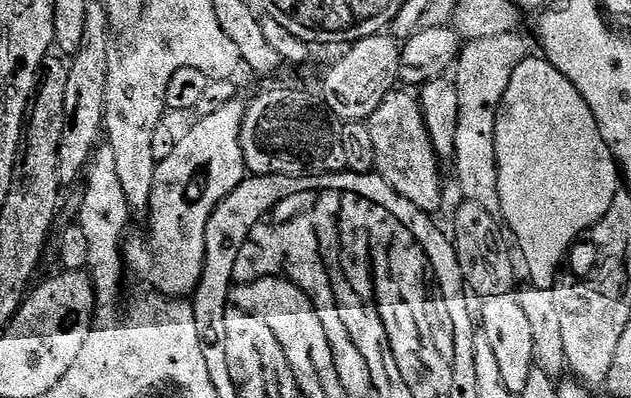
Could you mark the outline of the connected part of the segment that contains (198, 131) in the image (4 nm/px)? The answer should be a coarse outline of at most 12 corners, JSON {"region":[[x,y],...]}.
{"region":[[233,98],[156,164],[149,243],[123,259],[189,297],[205,226],[245,167]]}

